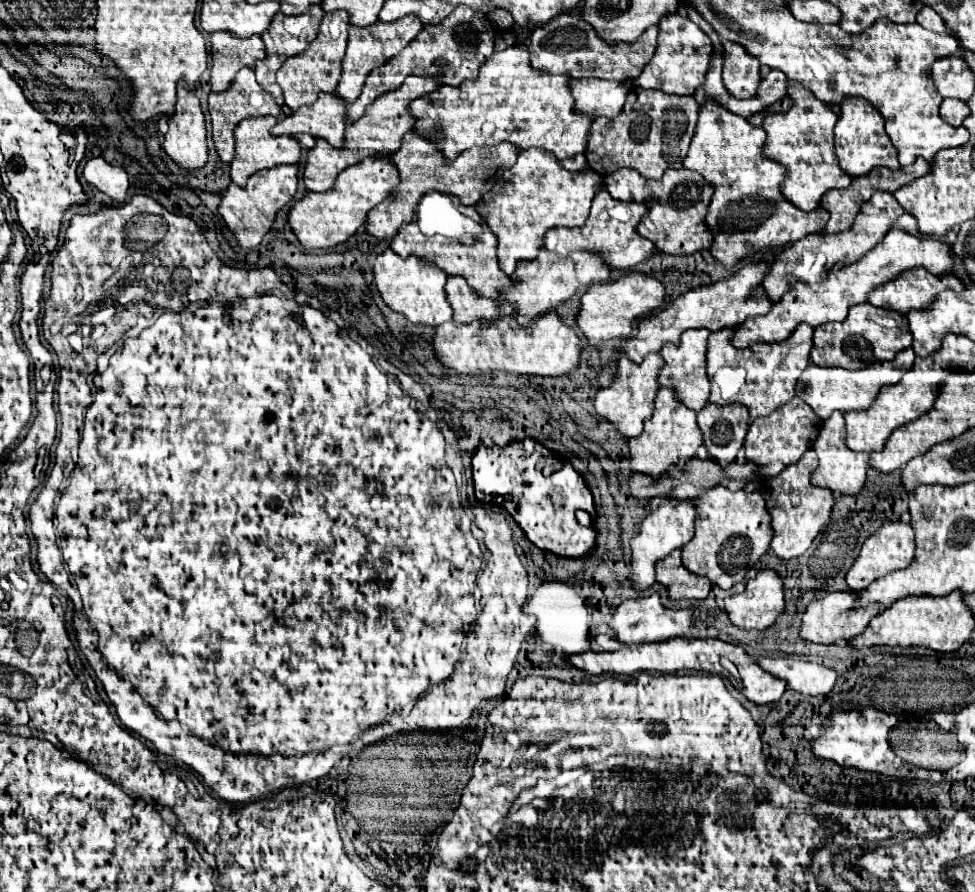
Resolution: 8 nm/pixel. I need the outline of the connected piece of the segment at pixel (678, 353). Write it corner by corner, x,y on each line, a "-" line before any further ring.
688,329
682,333
678,345
664,345
662,357
666,365
660,371
660,385
672,387
678,393
678,399
694,411
700,411
710,397
710,381
706,377
706,345
708,345
710,331
708,329

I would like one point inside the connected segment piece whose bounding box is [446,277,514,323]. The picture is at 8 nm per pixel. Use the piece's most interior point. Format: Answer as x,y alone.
468,307

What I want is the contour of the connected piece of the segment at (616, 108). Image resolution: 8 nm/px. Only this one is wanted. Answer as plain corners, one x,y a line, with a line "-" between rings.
572,79
572,95
576,111
592,117
616,117
622,111
628,89
618,81

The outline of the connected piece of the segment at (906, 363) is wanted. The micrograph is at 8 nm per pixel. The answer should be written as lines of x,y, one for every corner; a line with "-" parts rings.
906,349
902,353
898,353
898,357
894,357
894,361
880,361
874,363
866,369
858,369
858,371
848,371
848,369
840,369
840,367
818,367
818,365
810,365
808,369
802,371
798,385
796,385
796,395
802,397
820,419
826,419
832,415
832,411
862,411
868,409
870,403
874,403
874,397
880,393
880,389
884,385
892,385
898,383
906,371
910,371
914,367
914,359
916,353
912,349

